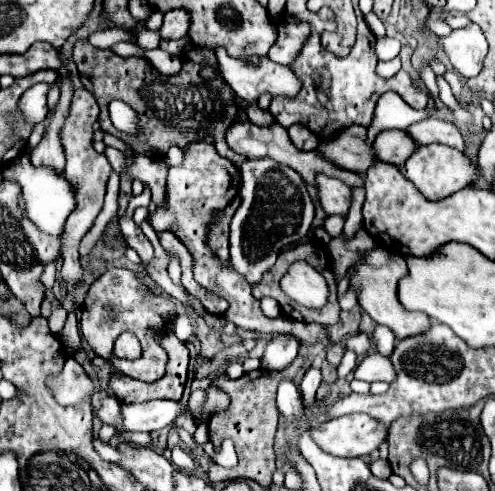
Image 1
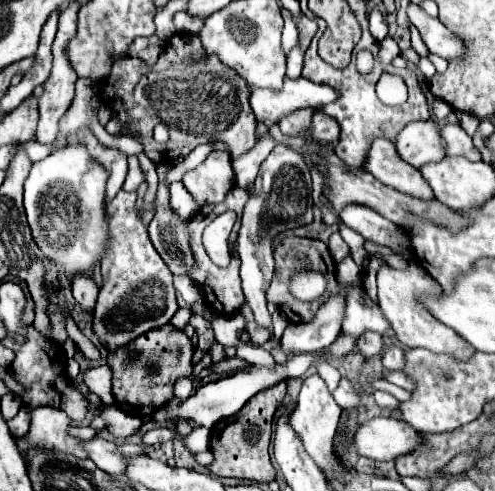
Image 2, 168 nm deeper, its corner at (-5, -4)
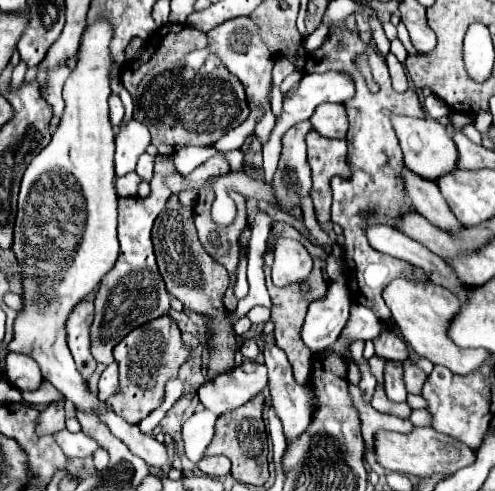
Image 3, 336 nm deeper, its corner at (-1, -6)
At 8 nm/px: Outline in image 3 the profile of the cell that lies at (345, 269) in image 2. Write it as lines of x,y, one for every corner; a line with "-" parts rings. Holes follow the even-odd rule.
343,279
333,281
327,295
309,305
301,337
305,345
313,351
325,351
341,335
351,307
351,293

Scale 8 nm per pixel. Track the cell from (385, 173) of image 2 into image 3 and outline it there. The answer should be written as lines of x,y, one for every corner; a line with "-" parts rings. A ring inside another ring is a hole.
405,169
403,183
405,183
411,203
425,219
429,219
429,223
433,223
441,231
459,233
463,229
463,225
457,221
447,201
439,193
439,187
435,181
425,181
419,175
413,175
413,171

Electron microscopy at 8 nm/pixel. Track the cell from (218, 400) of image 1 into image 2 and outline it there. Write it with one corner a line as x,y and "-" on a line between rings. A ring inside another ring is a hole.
343,333
323,355
313,355
313,353
307,355
307,353
301,353
299,357
289,357
285,363
277,363
273,369
257,367
257,365
255,365
255,367
251,367
251,369
243,369
243,371
239,371
239,373
235,373
235,375
229,375
229,377
223,377
223,379
217,379
217,381
207,383
207,385
199,387
195,395
191,395
191,397
187,397
187,399
177,399
177,397
173,397
173,399
167,403
167,409
165,409
165,411
167,411
167,423
177,423
177,421
185,419
185,421
193,421
195,425
213,427
217,421
235,415
235,413
237,413
253,395
257,395
259,391
269,389
271,385
277,385
279,381
285,381
285,379
303,377
303,375
309,371
309,367
313,367
321,357
327,357
327,359
335,357
335,359
339,359
339,357
351,353
351,351
355,349
355,343
357,343
357,339
353,339
353,337
349,337
349,335

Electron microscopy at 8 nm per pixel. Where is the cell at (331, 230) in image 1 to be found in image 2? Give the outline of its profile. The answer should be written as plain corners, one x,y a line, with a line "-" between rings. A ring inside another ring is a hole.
335,231
331,237
329,237
329,251
333,255
333,259
339,263
345,255
349,255
349,247
347,243
343,241
343,237
339,235
339,231

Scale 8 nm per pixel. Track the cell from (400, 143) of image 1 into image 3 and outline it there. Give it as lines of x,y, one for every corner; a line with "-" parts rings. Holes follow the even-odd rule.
397,117
393,119
393,127
397,133
397,139
403,149
403,159
409,171
417,173
423,179
437,181
439,177
453,173
457,169
457,145
447,133
445,125
441,125
435,119
409,119
409,117

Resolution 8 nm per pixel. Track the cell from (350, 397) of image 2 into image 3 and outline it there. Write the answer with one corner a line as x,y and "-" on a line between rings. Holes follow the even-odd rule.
351,385
351,397
355,407
359,409
359,417
361,417
361,431
363,431
363,439
367,449
373,453
373,441
375,441
375,433
379,429
389,429
389,431
399,431
399,433
409,433
413,429
413,423
409,419
401,419
395,415
383,415
379,411
375,411
371,405
363,405
361,403
361,389

